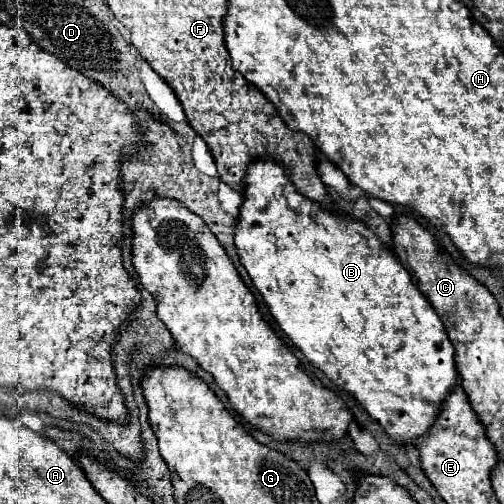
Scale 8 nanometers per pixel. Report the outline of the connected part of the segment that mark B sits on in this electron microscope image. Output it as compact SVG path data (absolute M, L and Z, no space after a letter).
M275 161L251 163L251 169L247 169L245 185L247 187L245 187L245 197L243 197L243 205L241 205L241 215L239 215L239 223L235 227L235 247L237 247L237 253L239 253L243 267L247 269L249 277L253 279L253 285L257 287L257 291L263 295L263 299L265 299L271 315L275 317L277 325L281 327L281 331L293 341L293 345L319 371L323 371L337 387L341 387L343 391L353 395L363 405L363 409L371 415L371 419L375 419L397 445L405 447L405 445L415 443L423 435L427 435L427 431L431 431L431 427L435 425L435 419L439 417L443 401L459 385L459 375L457 375L457 367L455 367L455 359L453 359L453 355L455 355L453 343L447 339L445 327L443 327L441 319L437 317L437 313L433 311L433 307L429 305L429 301L423 299L419 289L413 285L407 269L397 261L395 255L391 255L381 245L381 241L363 223L359 223L355 219L347 219L339 213L329 213L329 211L321 209L319 205L315 205L311 199L303 197L295 189L295 185L289 181L283 167L279 167Z

